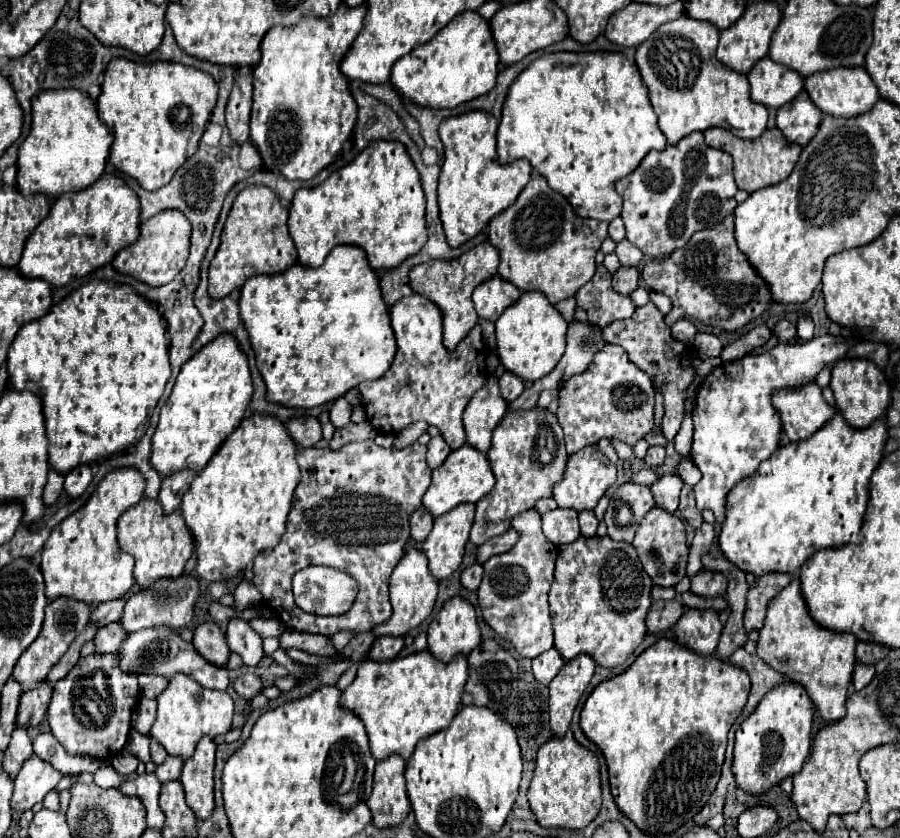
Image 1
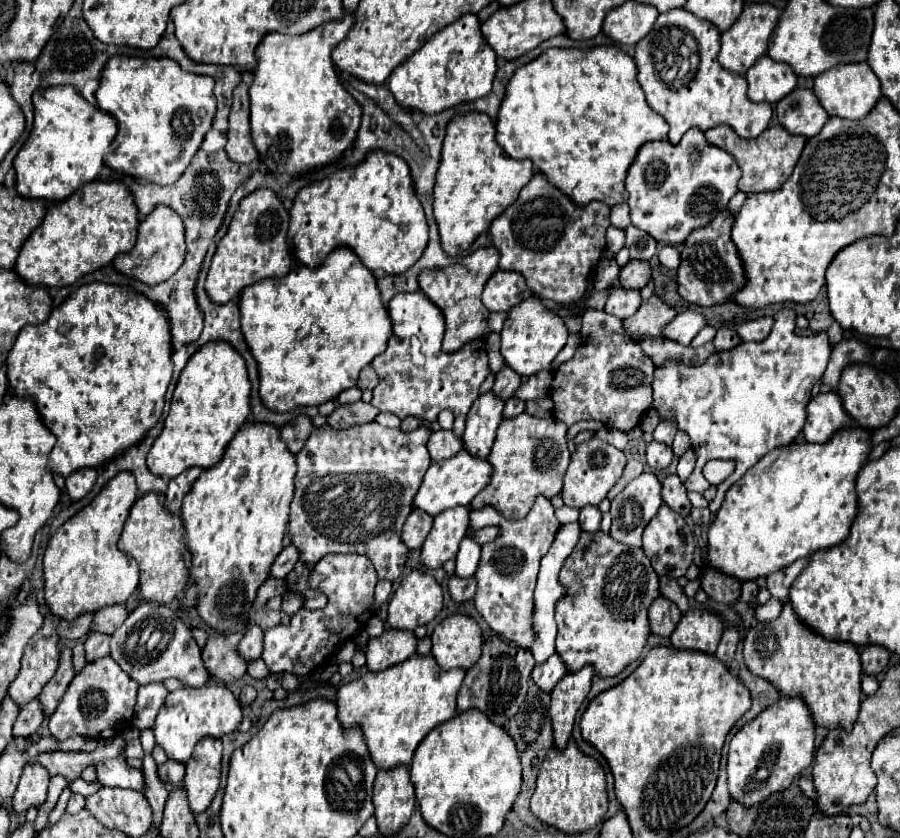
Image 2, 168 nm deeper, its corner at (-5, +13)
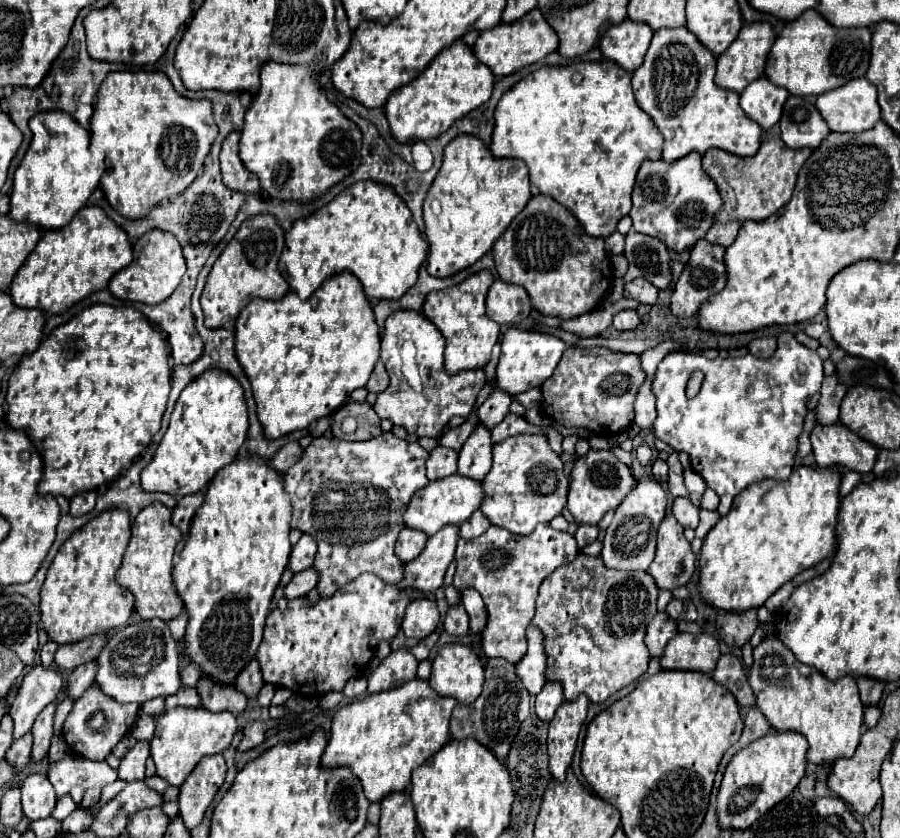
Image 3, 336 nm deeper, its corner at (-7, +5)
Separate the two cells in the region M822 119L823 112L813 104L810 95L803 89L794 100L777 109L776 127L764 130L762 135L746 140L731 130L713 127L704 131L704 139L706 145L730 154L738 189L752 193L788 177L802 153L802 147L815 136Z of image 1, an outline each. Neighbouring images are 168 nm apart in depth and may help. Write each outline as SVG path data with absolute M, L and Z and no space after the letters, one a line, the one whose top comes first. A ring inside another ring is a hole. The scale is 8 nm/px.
M803 89L794 100L777 109L775 124L787 140L804 147L815 136L822 119L823 112Z
M713 127L704 131L704 139L706 145L730 154L738 189L751 193L785 180L794 169L800 153L802 153L802 147L787 140L778 127L768 128L764 130L762 135L752 140L741 138L732 133L731 130L725 130L722 127Z

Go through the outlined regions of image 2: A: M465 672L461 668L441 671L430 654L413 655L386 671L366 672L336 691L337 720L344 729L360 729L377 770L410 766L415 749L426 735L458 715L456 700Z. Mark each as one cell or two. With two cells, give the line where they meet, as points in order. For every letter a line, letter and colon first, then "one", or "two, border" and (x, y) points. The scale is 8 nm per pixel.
A: one

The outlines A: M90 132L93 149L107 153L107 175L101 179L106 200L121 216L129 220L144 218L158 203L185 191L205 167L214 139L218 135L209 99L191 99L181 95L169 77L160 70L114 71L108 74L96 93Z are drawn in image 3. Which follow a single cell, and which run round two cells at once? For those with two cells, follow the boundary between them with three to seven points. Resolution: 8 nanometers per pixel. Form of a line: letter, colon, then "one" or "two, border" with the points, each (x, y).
A: one

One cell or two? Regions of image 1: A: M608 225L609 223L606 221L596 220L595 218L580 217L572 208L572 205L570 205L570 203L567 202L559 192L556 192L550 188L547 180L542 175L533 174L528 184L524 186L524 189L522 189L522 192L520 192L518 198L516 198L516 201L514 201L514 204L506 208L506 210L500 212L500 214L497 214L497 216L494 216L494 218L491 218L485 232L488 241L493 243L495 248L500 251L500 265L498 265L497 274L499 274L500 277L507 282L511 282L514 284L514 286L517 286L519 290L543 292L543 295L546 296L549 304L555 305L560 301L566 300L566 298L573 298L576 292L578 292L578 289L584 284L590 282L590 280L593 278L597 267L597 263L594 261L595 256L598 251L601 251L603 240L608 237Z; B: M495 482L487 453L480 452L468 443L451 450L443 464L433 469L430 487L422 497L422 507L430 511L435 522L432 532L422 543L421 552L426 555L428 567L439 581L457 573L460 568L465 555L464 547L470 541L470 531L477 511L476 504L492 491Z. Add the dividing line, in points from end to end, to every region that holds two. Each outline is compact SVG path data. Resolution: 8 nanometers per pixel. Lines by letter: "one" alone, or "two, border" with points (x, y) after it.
A: one
B: two, border (475, 504), (473, 502), (459, 503), (451, 510), (435, 517)

